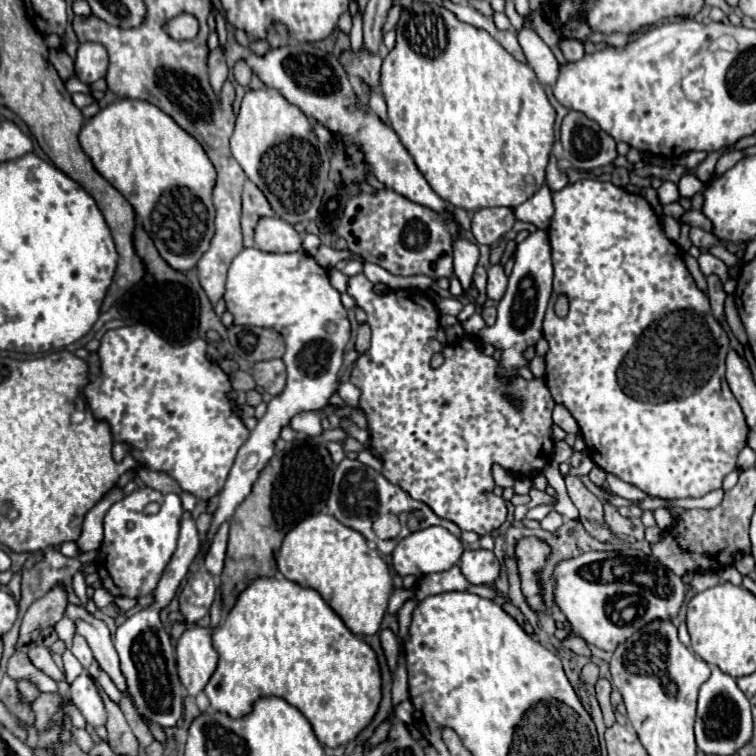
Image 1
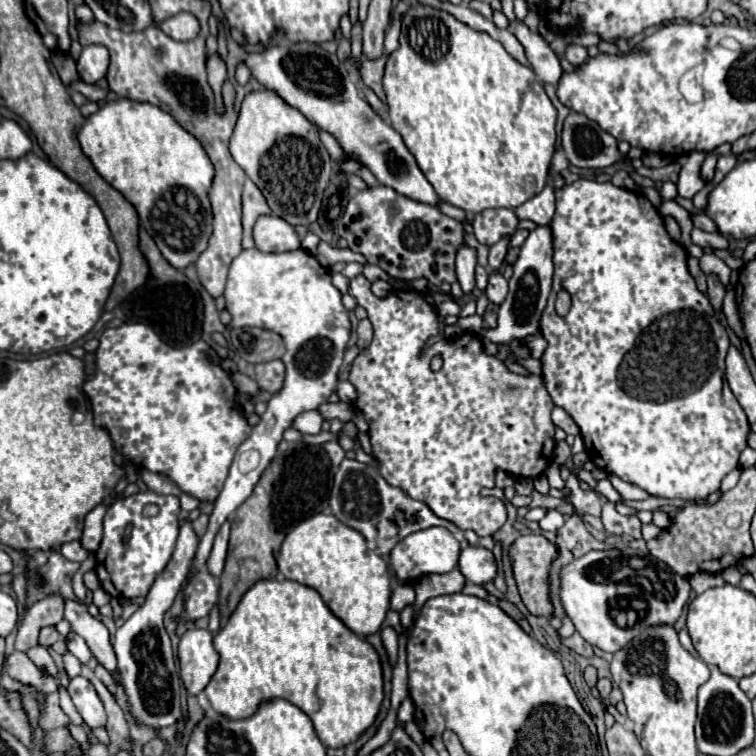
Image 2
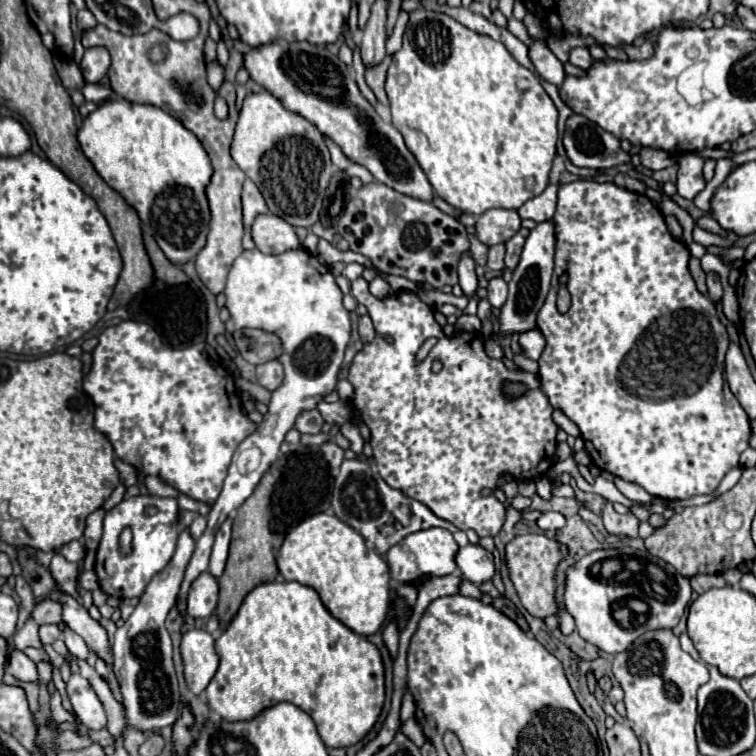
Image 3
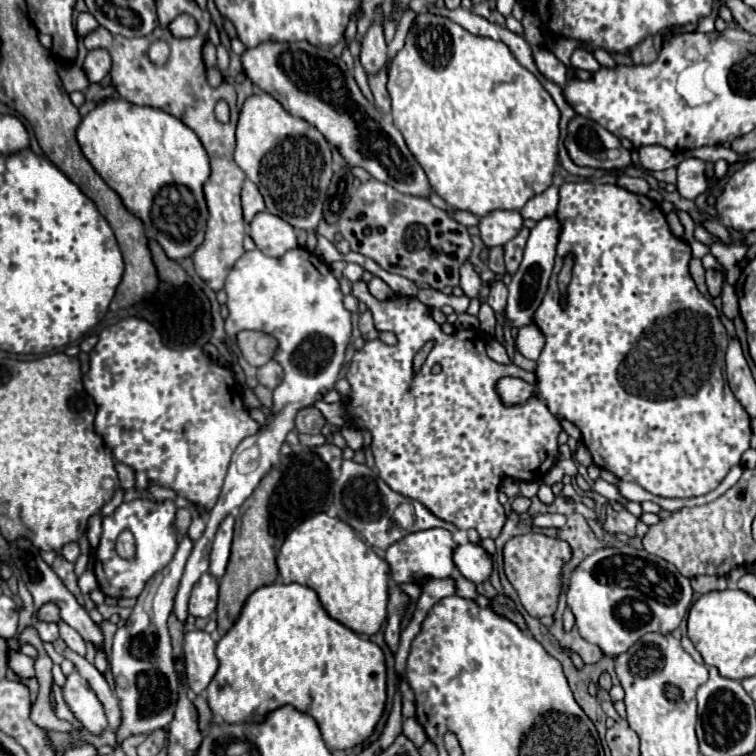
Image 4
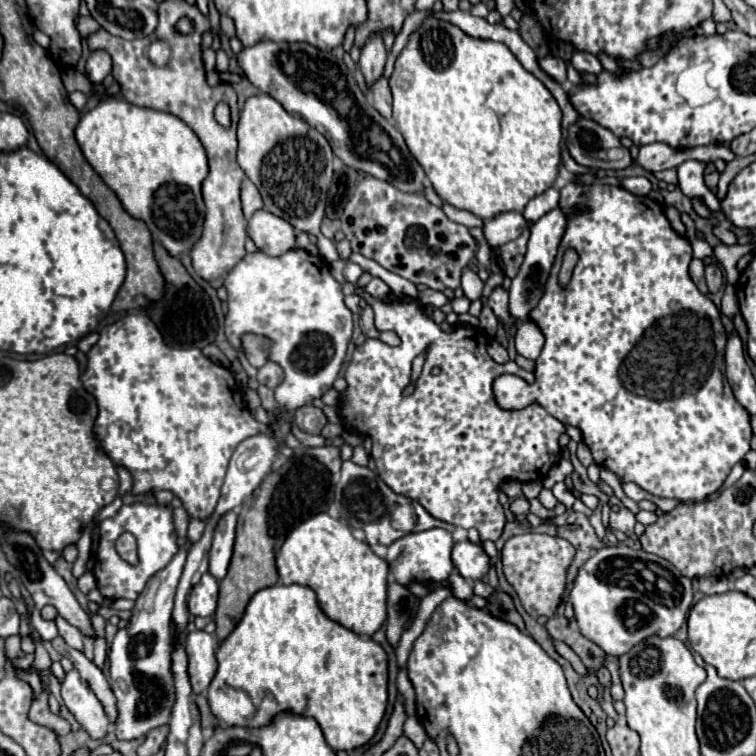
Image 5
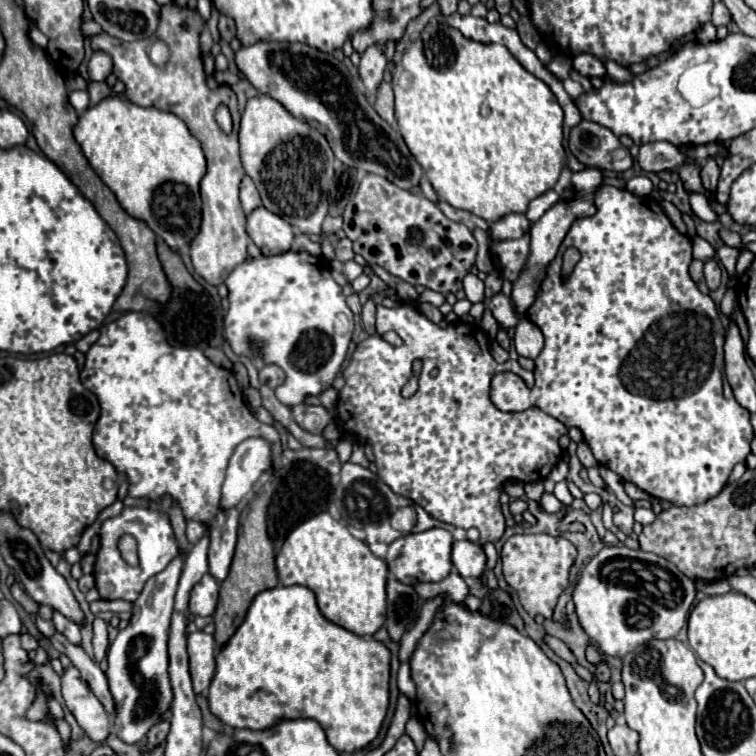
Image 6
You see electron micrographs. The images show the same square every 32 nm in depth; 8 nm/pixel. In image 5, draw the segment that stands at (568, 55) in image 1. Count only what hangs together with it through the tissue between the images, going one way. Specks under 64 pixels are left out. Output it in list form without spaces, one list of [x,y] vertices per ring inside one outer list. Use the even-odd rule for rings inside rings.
[[[574,52],[570,62],[572,62],[572,66],[578,72],[588,72],[588,74],[600,74],[600,72],[604,72],[600,60],[594,54],[588,54],[588,52]]]

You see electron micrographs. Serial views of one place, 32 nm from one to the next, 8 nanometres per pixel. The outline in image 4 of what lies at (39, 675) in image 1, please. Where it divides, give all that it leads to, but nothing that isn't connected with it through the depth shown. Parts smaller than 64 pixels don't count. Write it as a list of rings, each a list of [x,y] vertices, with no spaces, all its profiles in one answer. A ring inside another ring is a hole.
[[[16,652],[16,656],[10,656],[10,670],[14,670],[18,676],[22,678],[30,678],[34,676],[34,659],[22,654],[22,652]]]

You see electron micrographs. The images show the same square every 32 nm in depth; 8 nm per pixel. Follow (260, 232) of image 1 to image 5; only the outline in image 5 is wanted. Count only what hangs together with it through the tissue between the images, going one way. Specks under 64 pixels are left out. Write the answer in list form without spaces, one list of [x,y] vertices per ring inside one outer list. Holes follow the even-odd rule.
[[[264,208],[254,212],[254,216],[248,220],[248,236],[266,256],[280,256],[288,252],[296,238],[294,228],[286,220],[280,220]]]

